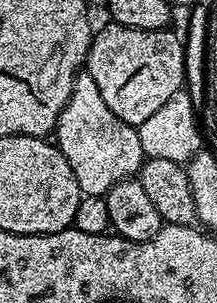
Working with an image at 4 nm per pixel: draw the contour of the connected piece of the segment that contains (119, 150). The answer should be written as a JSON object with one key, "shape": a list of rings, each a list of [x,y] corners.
{"shape":[[[85,70],[79,72],[76,82],[72,86],[72,94],[58,119],[56,143],[58,149],[64,154],[64,158],[68,158],[68,166],[72,166],[72,174],[76,178],[83,196],[105,197],[106,192],[112,190],[112,186],[137,177],[138,171],[142,168],[144,155],[137,127],[116,118],[116,114],[112,114],[112,110],[108,110],[108,105],[104,103],[104,98],[100,95],[96,82],[92,82],[92,74]]]}

